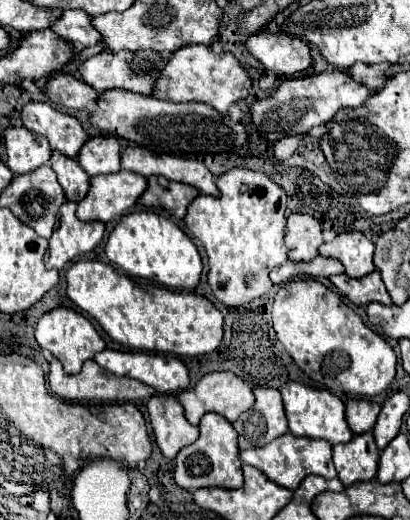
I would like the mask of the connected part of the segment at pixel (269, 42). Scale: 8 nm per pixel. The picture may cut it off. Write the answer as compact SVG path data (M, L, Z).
M282 32L252 34L246 40L246 48L266 70L274 70L284 76L300 74L312 66L308 44Z

